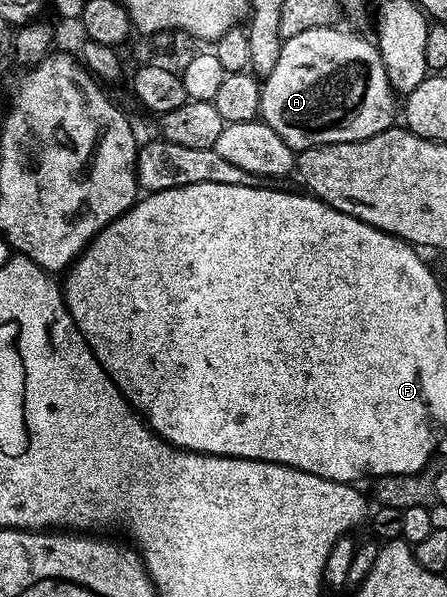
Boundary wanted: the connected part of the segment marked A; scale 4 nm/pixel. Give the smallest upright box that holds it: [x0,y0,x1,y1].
[259,27,399,150]

